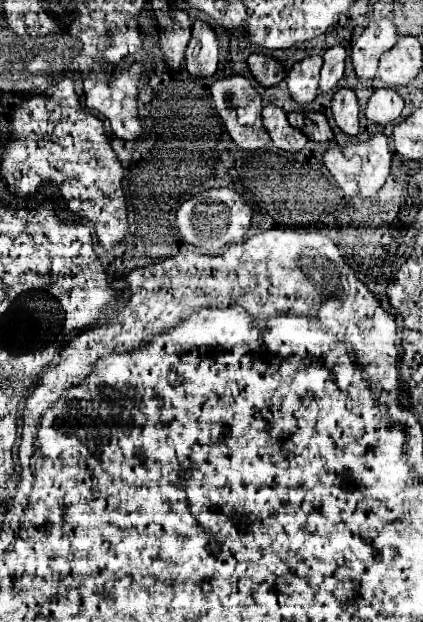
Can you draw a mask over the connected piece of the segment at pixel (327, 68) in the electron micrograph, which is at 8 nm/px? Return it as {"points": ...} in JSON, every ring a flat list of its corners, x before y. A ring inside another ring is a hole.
{"points":[[334,46,324,52,324,66,320,72,320,86,318,92,320,96,332,94,338,80,344,76,344,58,346,58,346,48,344,46]]}

